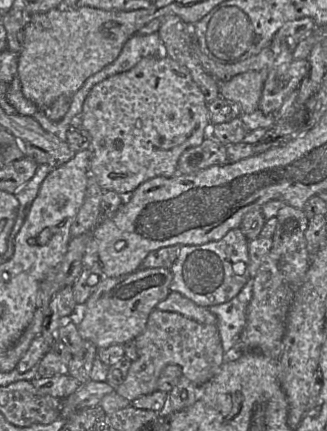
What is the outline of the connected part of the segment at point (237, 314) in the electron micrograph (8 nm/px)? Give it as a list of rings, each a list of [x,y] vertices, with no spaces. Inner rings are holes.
[[[250,279],[233,299],[209,307],[217,317],[216,326],[219,329],[227,359],[236,359],[239,353],[243,352],[237,348],[241,333],[246,325],[246,310],[253,296],[253,287],[253,279]]]

